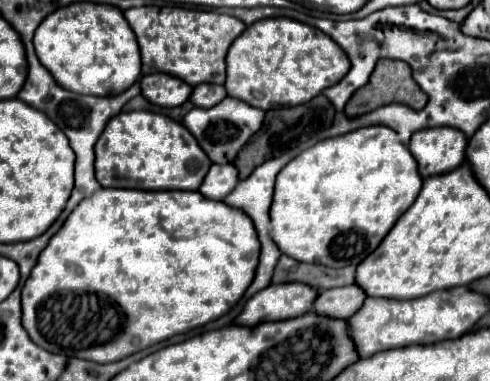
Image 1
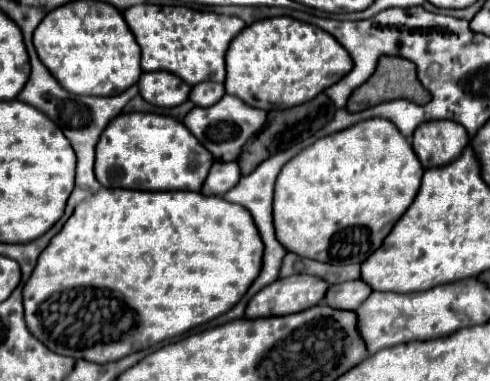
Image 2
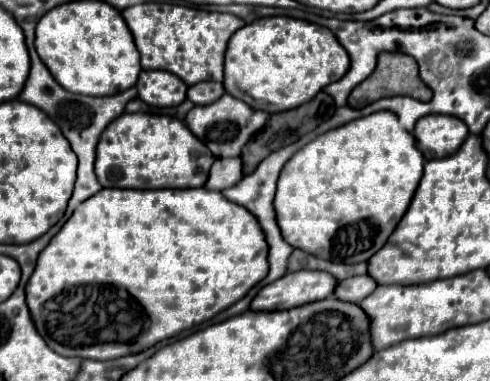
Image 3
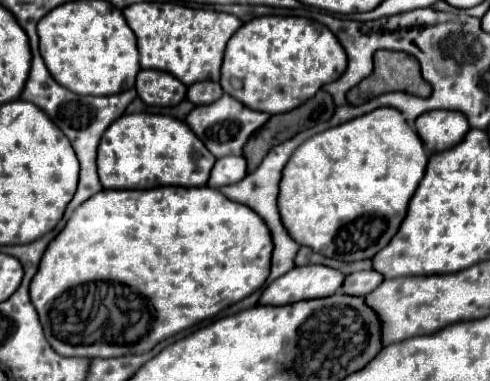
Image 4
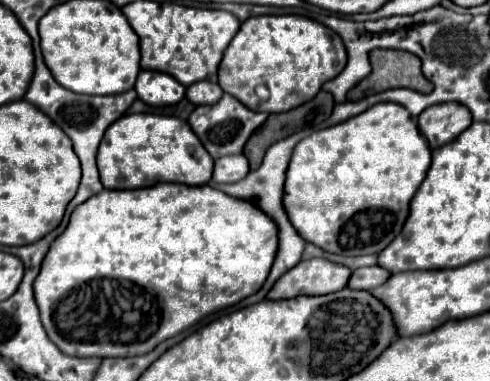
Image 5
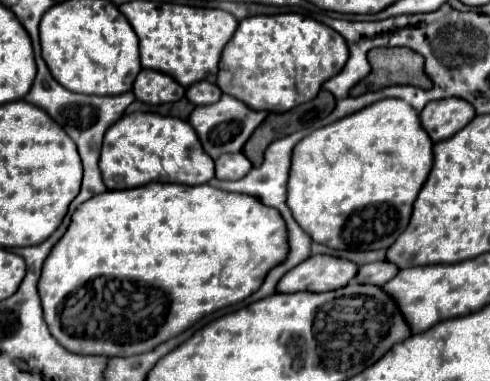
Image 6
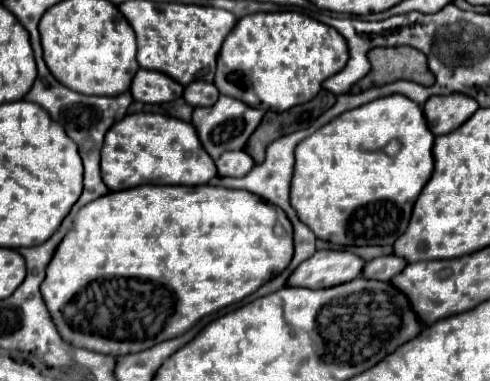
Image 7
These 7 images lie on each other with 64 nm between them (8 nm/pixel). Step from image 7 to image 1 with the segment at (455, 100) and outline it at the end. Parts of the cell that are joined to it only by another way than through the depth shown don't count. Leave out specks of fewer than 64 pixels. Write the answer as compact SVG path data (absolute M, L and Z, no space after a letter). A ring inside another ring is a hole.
M428 128L412 136L408 150L418 162L418 172L422 178L448 174L464 162L466 136L454 132L452 128Z

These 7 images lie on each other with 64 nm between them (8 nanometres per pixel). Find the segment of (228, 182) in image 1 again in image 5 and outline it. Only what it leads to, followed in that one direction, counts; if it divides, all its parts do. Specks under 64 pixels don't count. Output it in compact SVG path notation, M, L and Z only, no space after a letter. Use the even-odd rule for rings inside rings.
M238 154L238 156L222 156L220 160L216 160L214 164L214 174L212 180L216 184L224 184L224 182L238 182L248 174L248 160L246 156Z

